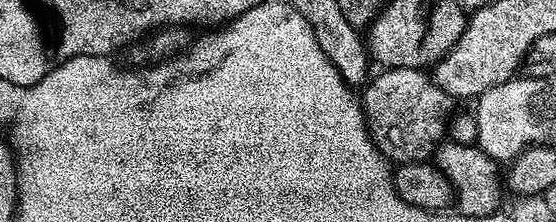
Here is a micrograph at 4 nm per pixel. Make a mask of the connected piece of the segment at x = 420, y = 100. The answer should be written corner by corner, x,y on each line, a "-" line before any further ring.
389,67
378,72
380,75
370,80
362,92
363,113
369,130
379,150
391,161
427,161
434,156
436,146
445,139
445,132
452,114
452,96
436,85
434,78
426,70
418,67

